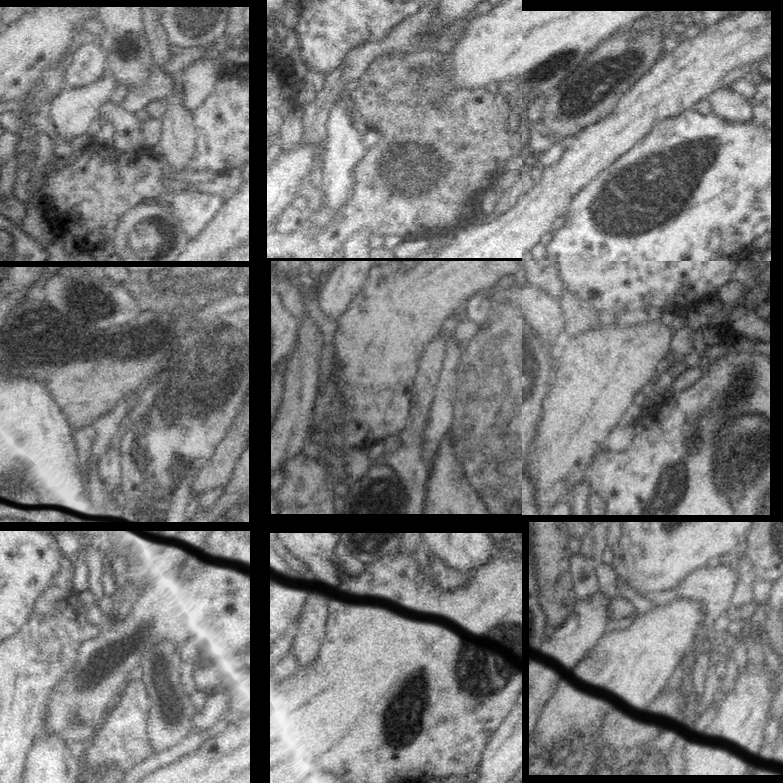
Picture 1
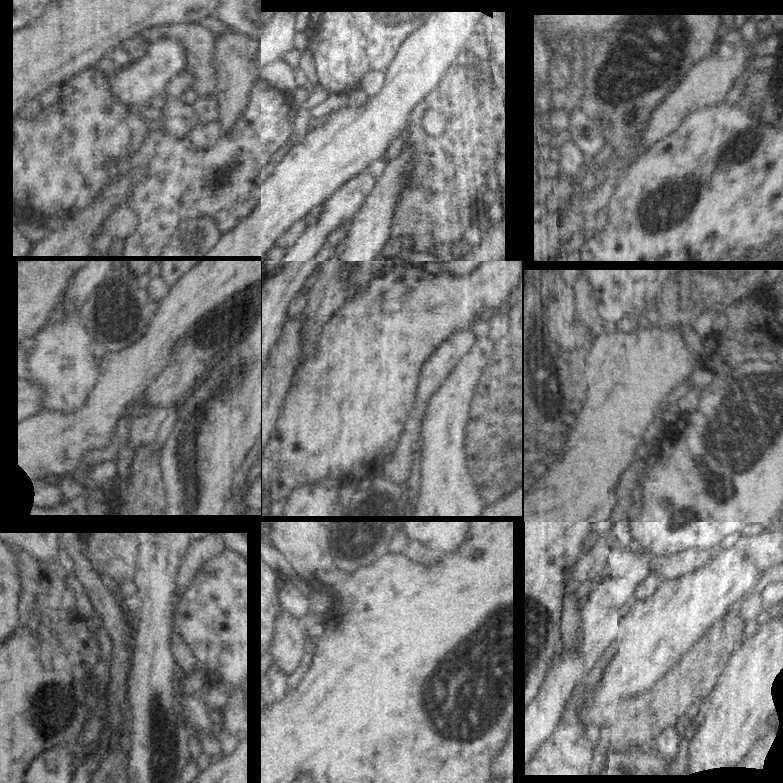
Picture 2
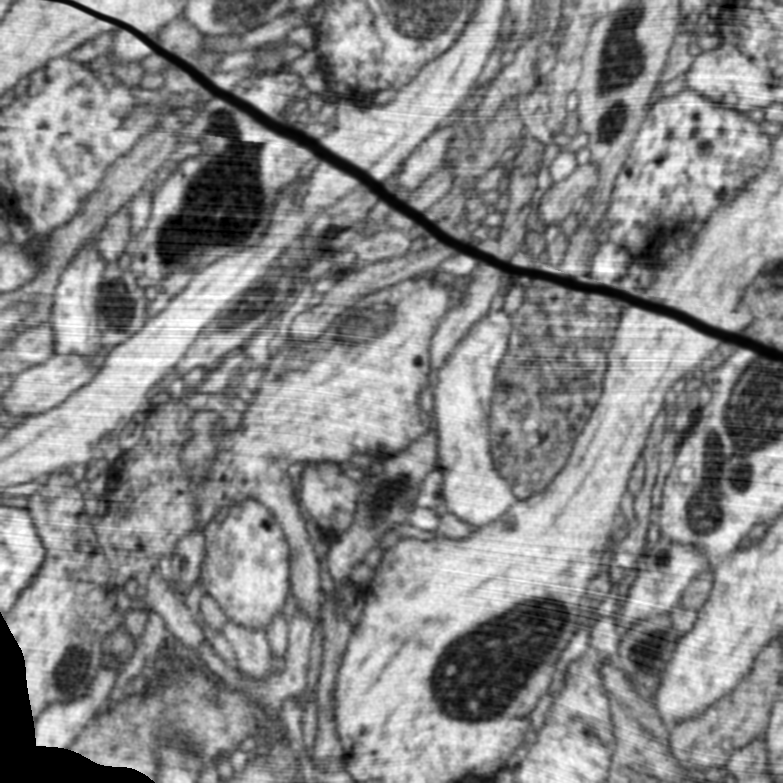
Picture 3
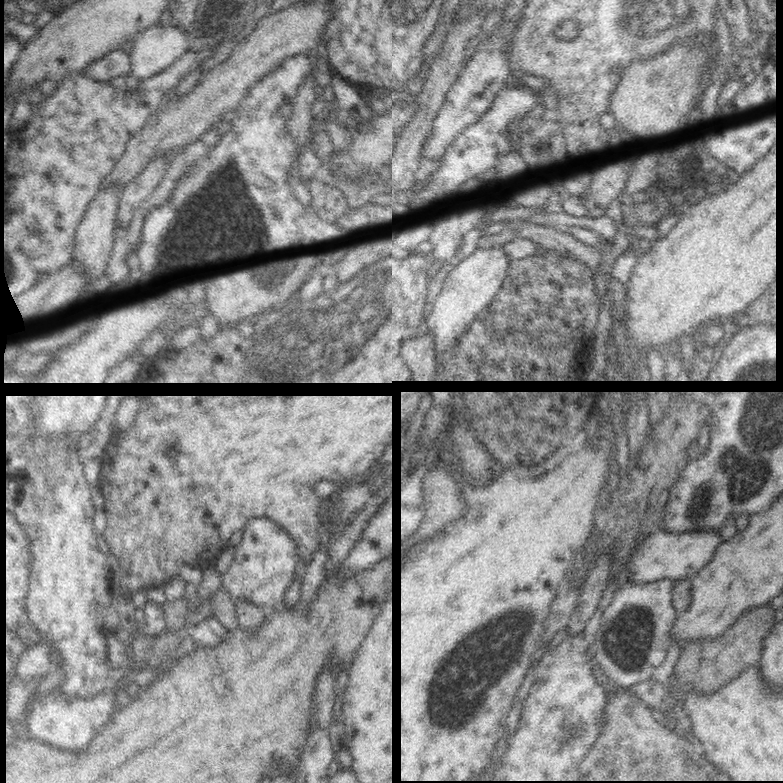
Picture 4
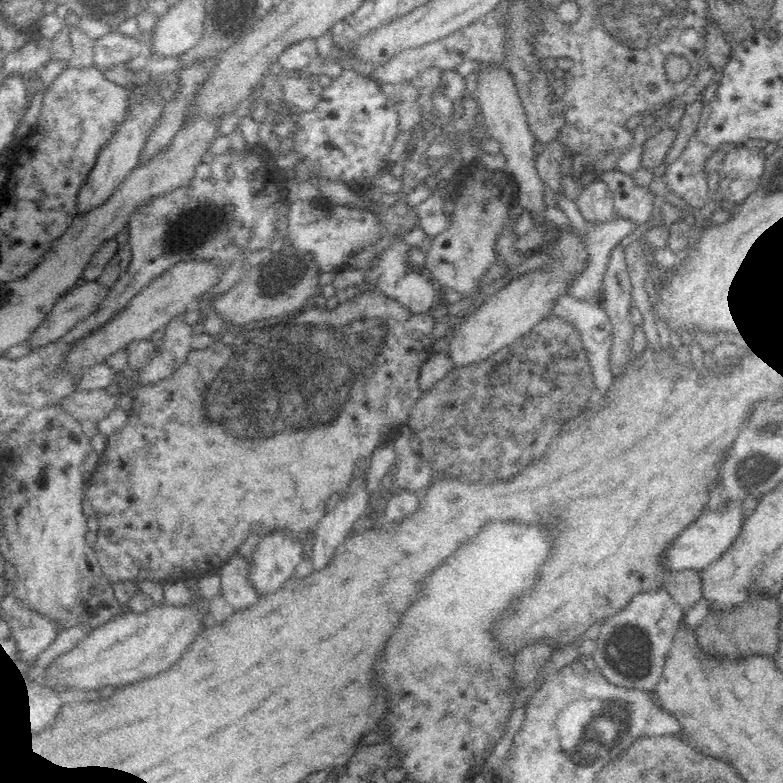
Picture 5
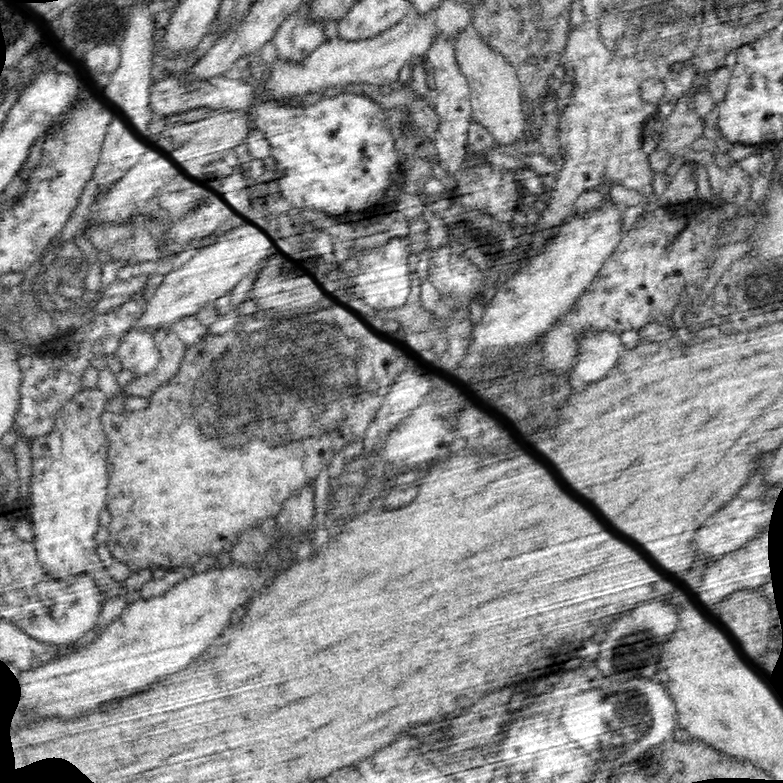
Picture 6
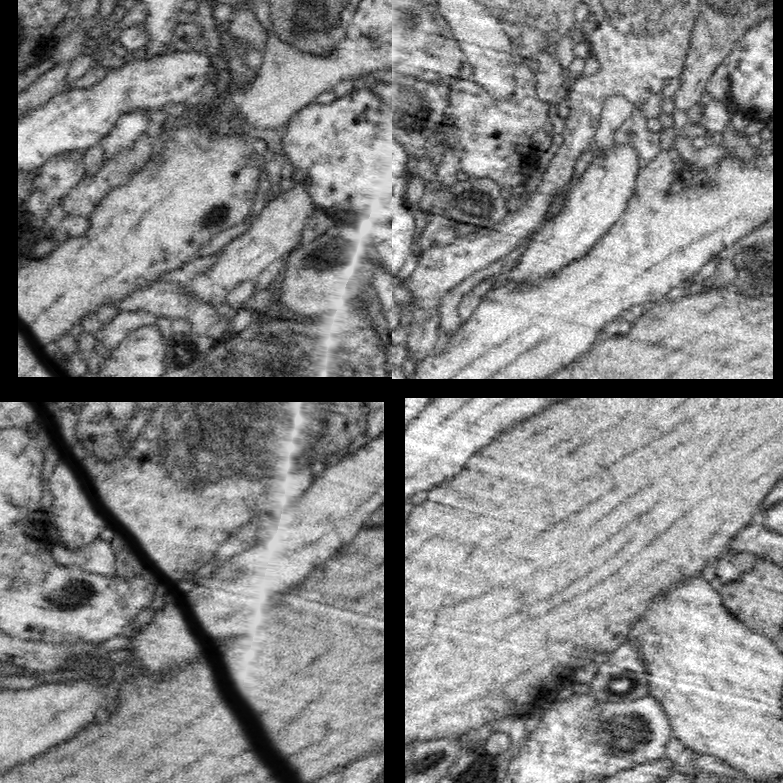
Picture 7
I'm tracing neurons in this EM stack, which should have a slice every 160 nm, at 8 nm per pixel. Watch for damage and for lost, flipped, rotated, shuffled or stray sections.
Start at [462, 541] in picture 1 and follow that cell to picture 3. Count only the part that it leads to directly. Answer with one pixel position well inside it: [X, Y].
[478, 496]

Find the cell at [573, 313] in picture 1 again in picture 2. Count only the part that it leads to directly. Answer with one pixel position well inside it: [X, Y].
[587, 312]

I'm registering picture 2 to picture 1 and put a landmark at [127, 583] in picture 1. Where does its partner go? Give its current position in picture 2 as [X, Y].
[112, 608]

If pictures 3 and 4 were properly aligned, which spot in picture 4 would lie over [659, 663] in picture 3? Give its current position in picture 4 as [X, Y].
[634, 639]

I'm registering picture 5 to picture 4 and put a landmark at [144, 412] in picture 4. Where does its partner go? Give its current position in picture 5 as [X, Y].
[134, 435]

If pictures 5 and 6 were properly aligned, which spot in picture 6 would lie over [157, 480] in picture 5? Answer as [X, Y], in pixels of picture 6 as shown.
[163, 474]

